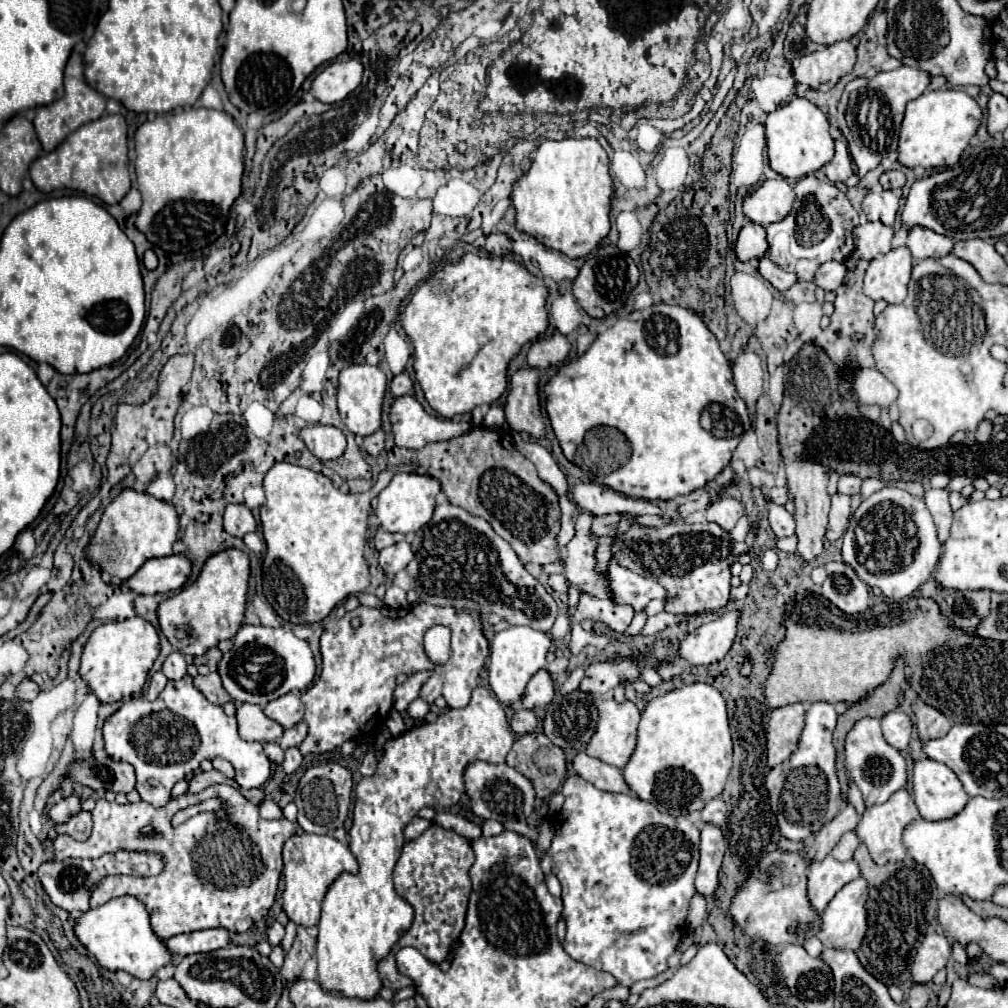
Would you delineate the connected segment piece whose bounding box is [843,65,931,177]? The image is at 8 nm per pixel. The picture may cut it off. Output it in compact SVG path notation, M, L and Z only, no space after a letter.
M901 65L899 69L893 69L887 73L877 73L873 79L859 77L847 83L843 91L847 97L847 105L845 105L847 143L849 143L849 153L861 177L867 171L875 169L887 153L897 151L905 105L917 99L929 87L929 83L931 83L929 73L909 65Z

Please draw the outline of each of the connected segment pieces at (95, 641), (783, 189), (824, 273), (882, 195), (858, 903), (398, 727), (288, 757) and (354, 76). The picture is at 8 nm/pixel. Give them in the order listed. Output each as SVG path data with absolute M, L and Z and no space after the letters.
M135 615L125 621L105 623L99 625L85 643L79 673L101 703L115 703L143 689L159 651L159 633L143 617Z
M785 179L765 181L743 203L743 213L757 225L771 225L785 219L795 203L795 191Z
M829 261L829 263L823 263L817 269L817 273L815 273L815 285L819 285L825 291L835 291L843 283L845 275L847 275L847 269L845 269L843 263Z
M869 191L863 199L863 211L869 221L881 221L885 225L895 223L899 209L899 197L893 191Z
M863 877L847 883L833 897L833 901L823 911L823 925L821 925L821 931L817 933L817 937L823 941L825 947L851 949L851 951L857 951L861 947L865 933L867 933L867 927L869 927L867 925L867 909L865 909L867 899L869 899L869 883Z
M395 709L389 713L389 719L387 719L387 727L391 729L393 737L395 737L395 735L399 735L399 733L403 733L403 729L405 729L405 723L403 723L401 715L399 715Z
M291 747L291 749L287 749L285 751L285 761L283 761L283 771L285 773L293 773L293 771L297 771L297 767L303 763L303 755L301 755L301 751L297 749L297 747Z
M353 57L349 61L337 61L325 67L315 79L311 93L323 103L339 103L353 93L363 79L363 63Z

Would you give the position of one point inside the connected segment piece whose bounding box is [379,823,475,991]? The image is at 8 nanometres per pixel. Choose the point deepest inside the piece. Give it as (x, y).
(432, 875)

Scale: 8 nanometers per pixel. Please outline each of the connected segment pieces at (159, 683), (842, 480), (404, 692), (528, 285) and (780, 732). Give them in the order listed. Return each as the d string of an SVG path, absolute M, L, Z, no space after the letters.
M161 671L153 673L153 677L151 677L149 685L147 685L145 697L147 697L149 701L155 701L155 699L157 699L157 695L159 695L159 693L165 689L165 685L167 685L167 677L165 677Z
M843 475L839 477L839 493L843 495L857 495L861 491L861 479L855 475Z
M417 673L415 677L409 677L405 683L401 683L395 689L395 697L393 697L393 707L401 713L409 707L411 701L415 701L419 697L419 689L423 685L423 681L427 679L427 673Z
M463 255L455 265L445 265L417 287L403 311L403 329L415 349L415 377L425 391L429 405L443 417L471 413L479 405L491 405L507 391L507 369L523 345L541 337L549 327L545 301L549 289L525 265L503 257Z
M793 703L771 711L767 729L767 763L771 767L787 761L799 747L805 711L807 703Z

